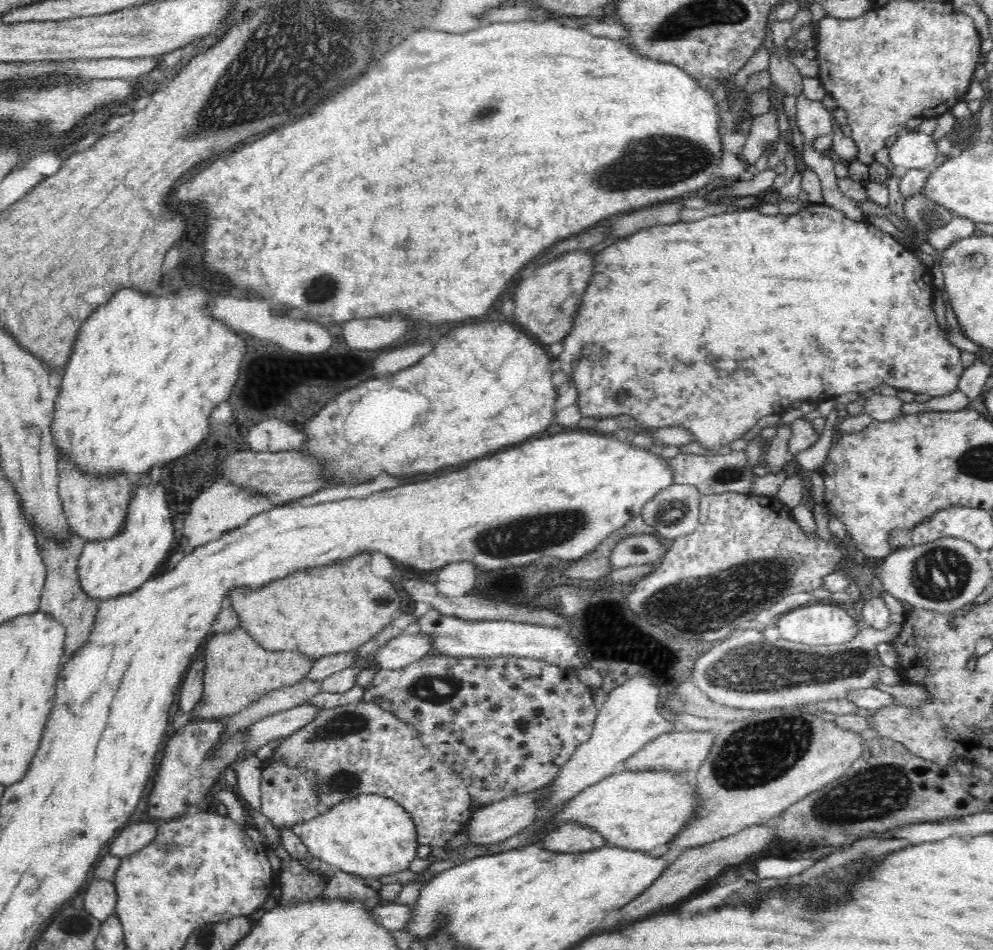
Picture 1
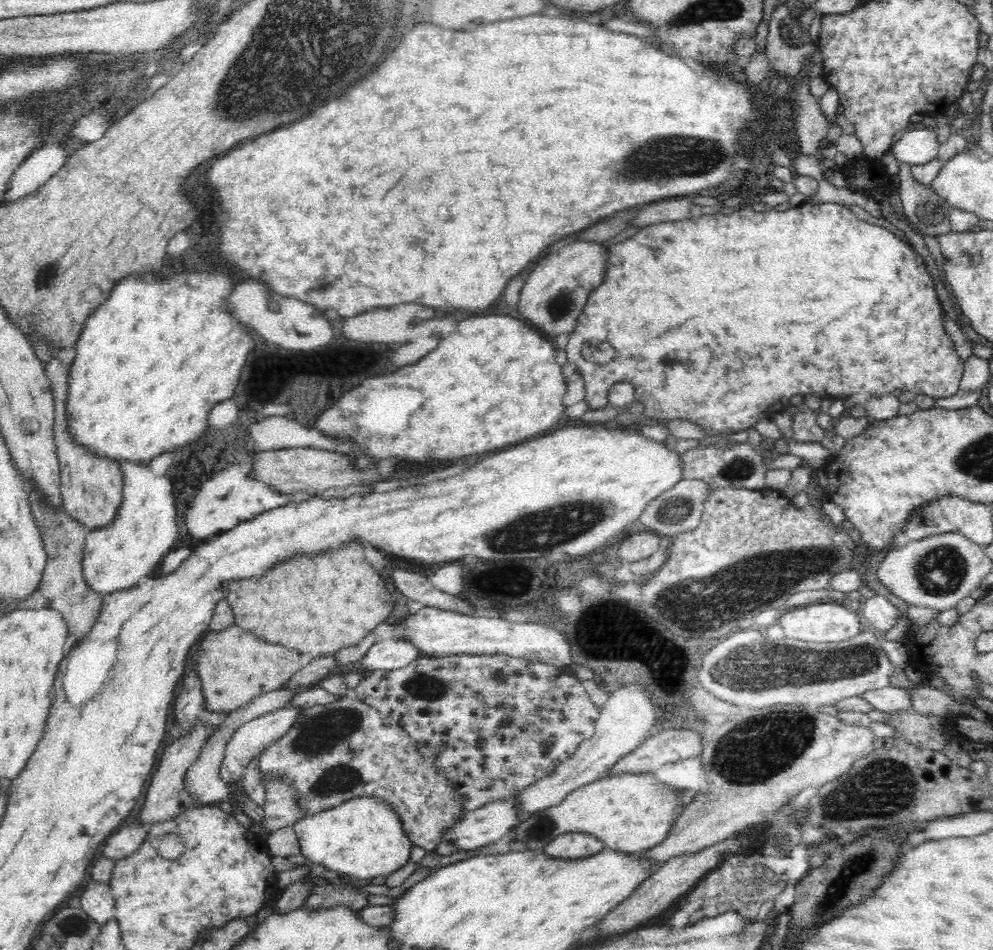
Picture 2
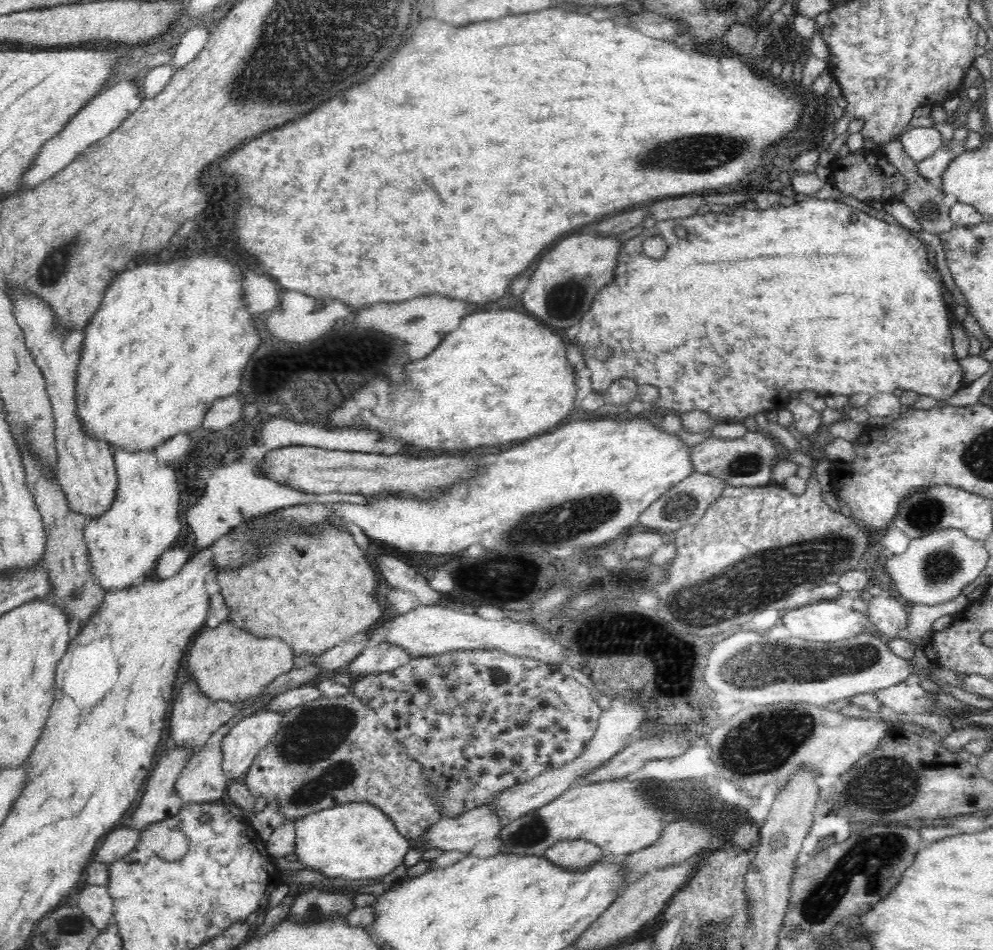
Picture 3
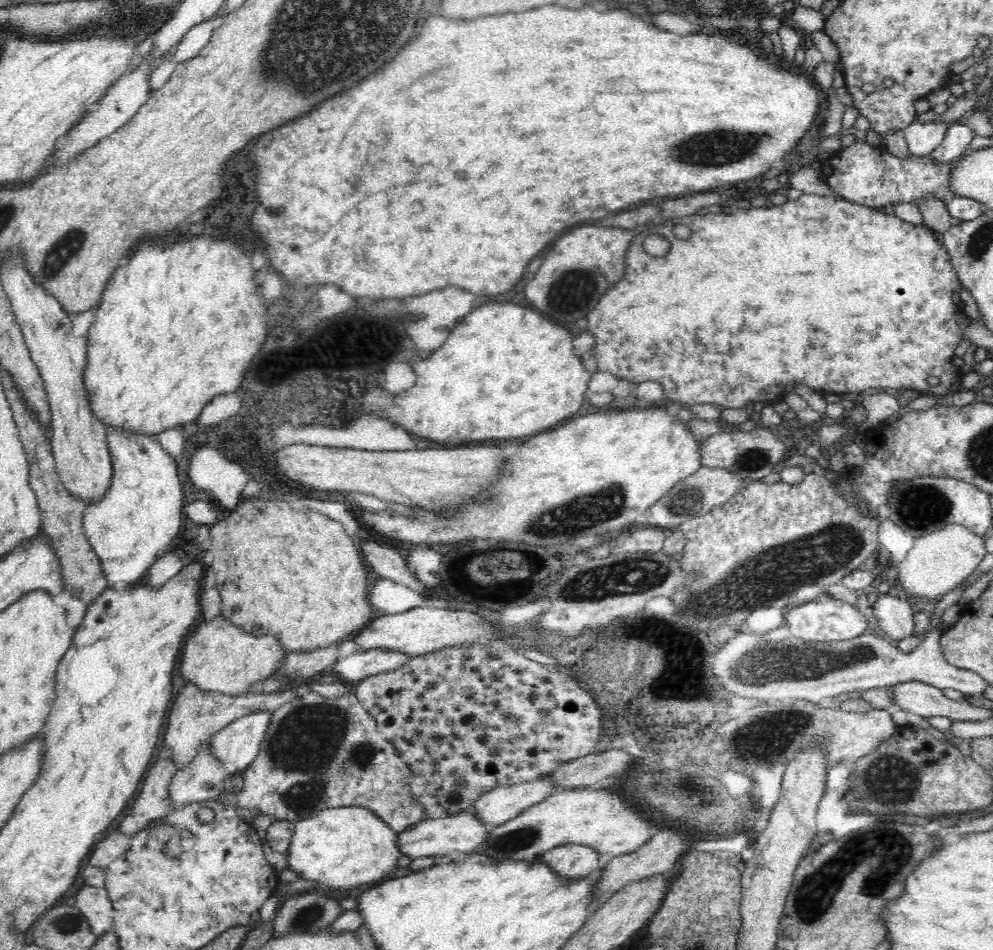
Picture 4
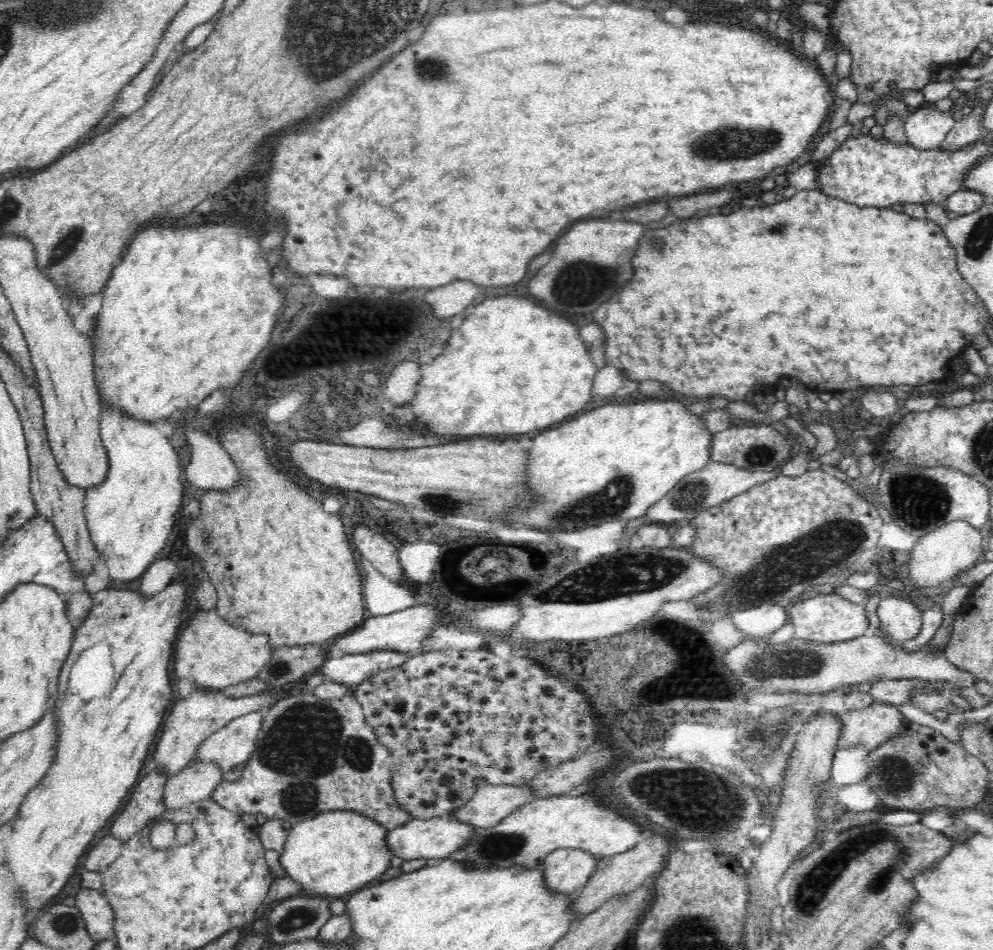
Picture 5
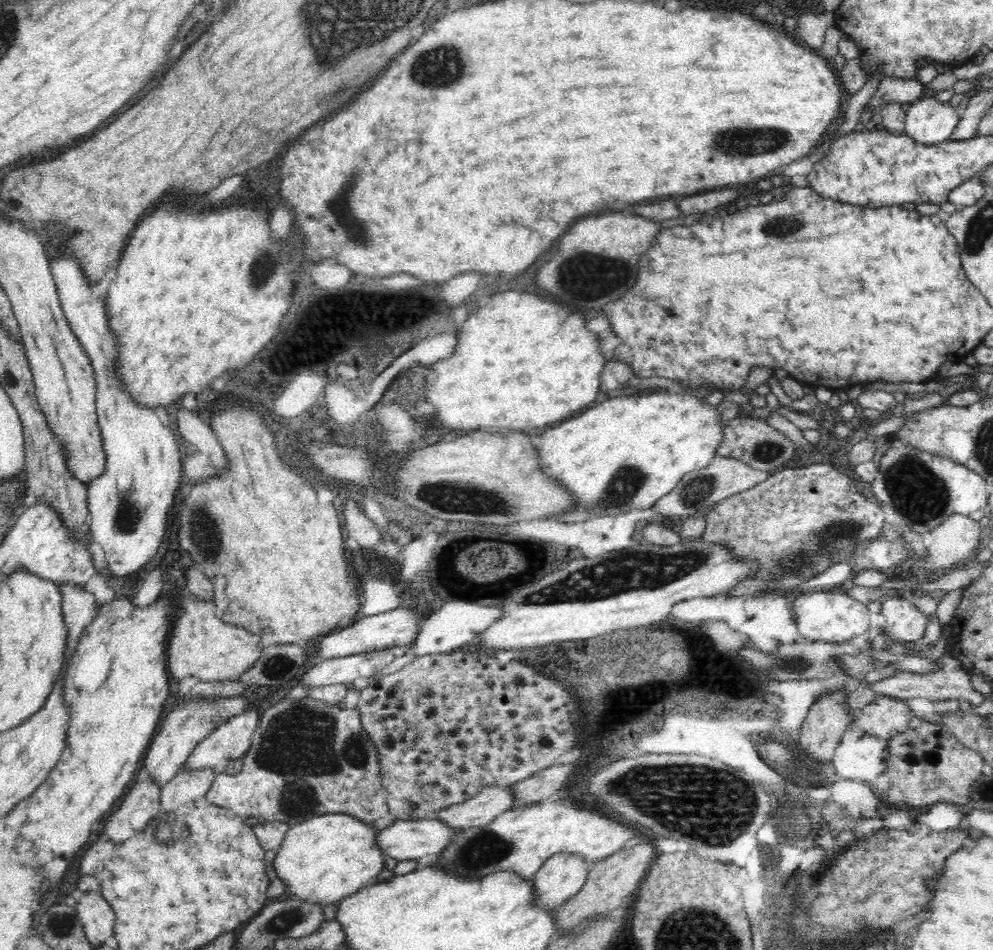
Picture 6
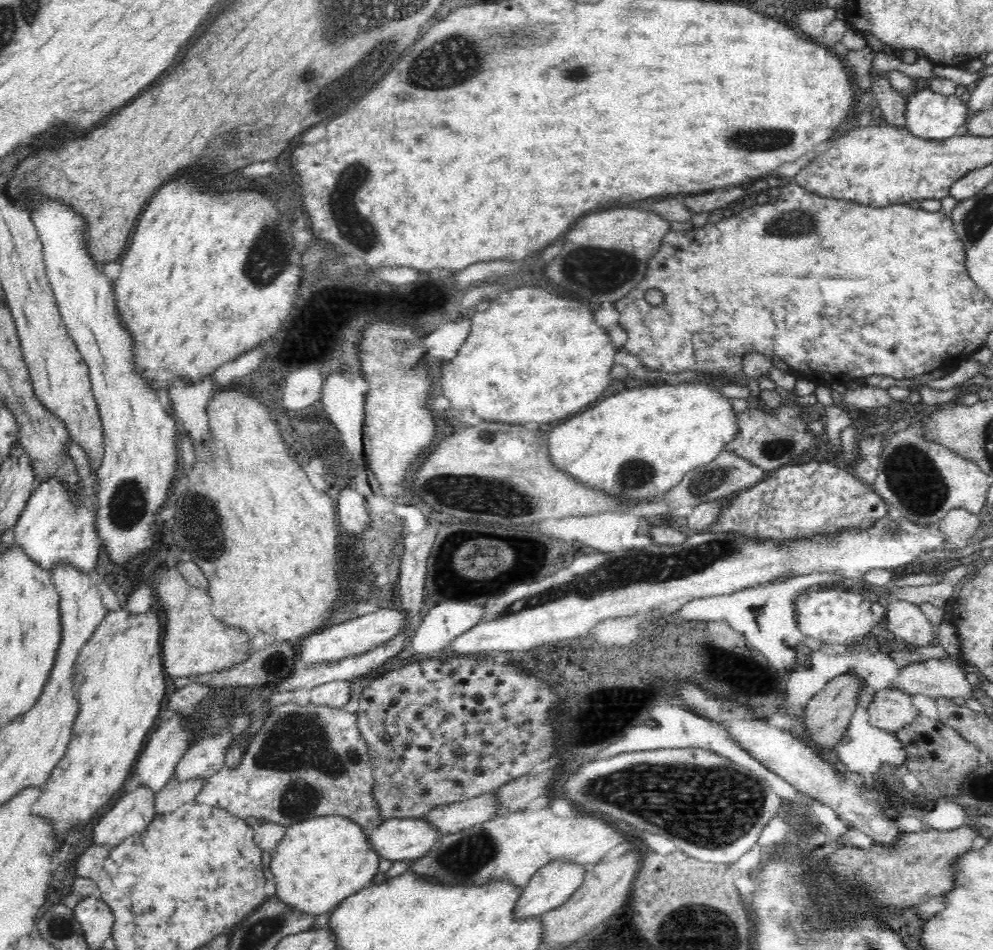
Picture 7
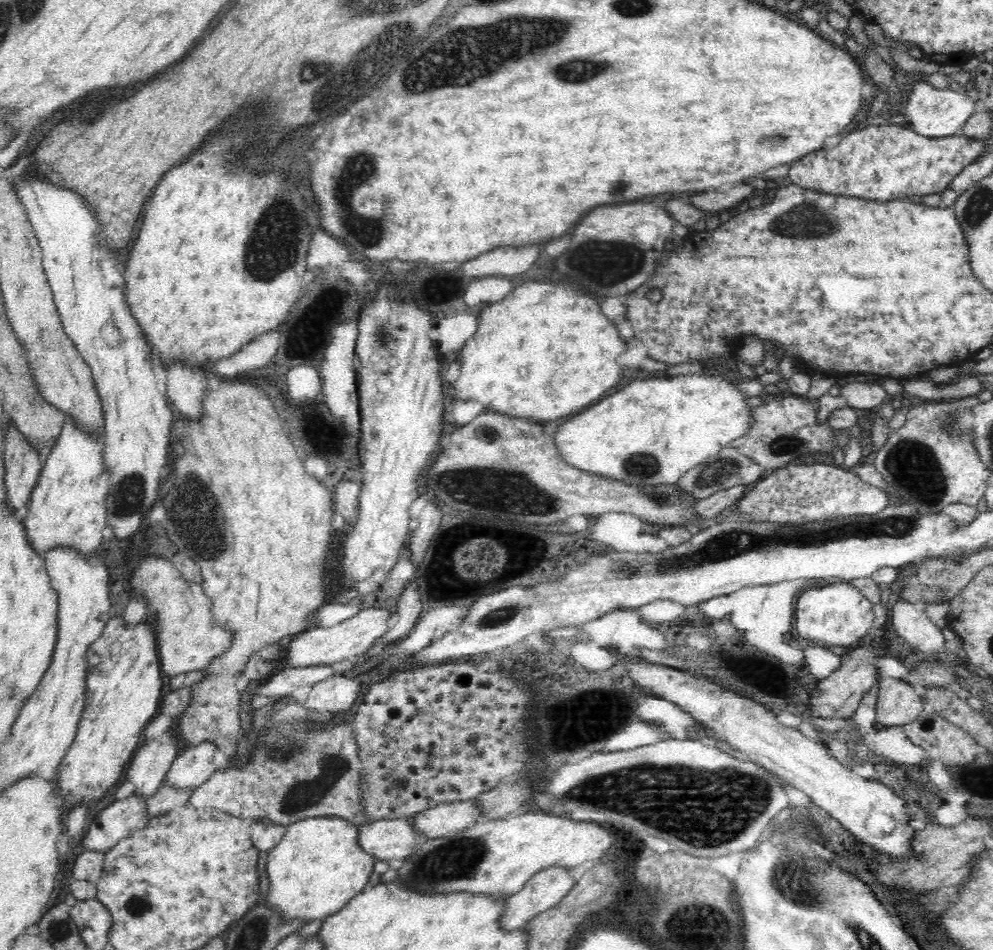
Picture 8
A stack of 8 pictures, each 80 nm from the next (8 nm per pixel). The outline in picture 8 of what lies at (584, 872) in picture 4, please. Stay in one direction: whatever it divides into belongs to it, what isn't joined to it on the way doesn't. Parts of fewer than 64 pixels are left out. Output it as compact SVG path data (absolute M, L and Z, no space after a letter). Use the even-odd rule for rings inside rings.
M548 866L537 872L516 894L508 898L499 918L500 929L512 932L556 906L575 885L570 869Z

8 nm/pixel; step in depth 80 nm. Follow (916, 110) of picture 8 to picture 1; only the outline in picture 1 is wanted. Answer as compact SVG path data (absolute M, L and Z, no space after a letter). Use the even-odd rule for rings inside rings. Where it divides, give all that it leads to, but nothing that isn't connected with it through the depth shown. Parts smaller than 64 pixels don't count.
M917 130L905 132L889 147L892 164L908 170L934 167L937 154L938 148L932 135Z

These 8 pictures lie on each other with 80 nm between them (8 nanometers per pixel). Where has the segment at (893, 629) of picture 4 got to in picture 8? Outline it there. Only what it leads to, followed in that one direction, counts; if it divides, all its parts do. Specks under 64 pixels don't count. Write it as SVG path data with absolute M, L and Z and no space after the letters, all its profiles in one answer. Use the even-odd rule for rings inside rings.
M900 600L892 606L892 627L905 642L931 655L950 653L942 629L936 626L919 605Z

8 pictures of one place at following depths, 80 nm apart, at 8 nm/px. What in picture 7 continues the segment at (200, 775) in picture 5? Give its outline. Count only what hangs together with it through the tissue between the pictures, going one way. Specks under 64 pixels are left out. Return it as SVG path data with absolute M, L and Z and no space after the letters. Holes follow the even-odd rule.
M173 776L164 787L156 793L154 810L157 815L172 813L181 805L195 801L200 790L204 788L206 778L196 778L188 782L180 782Z

